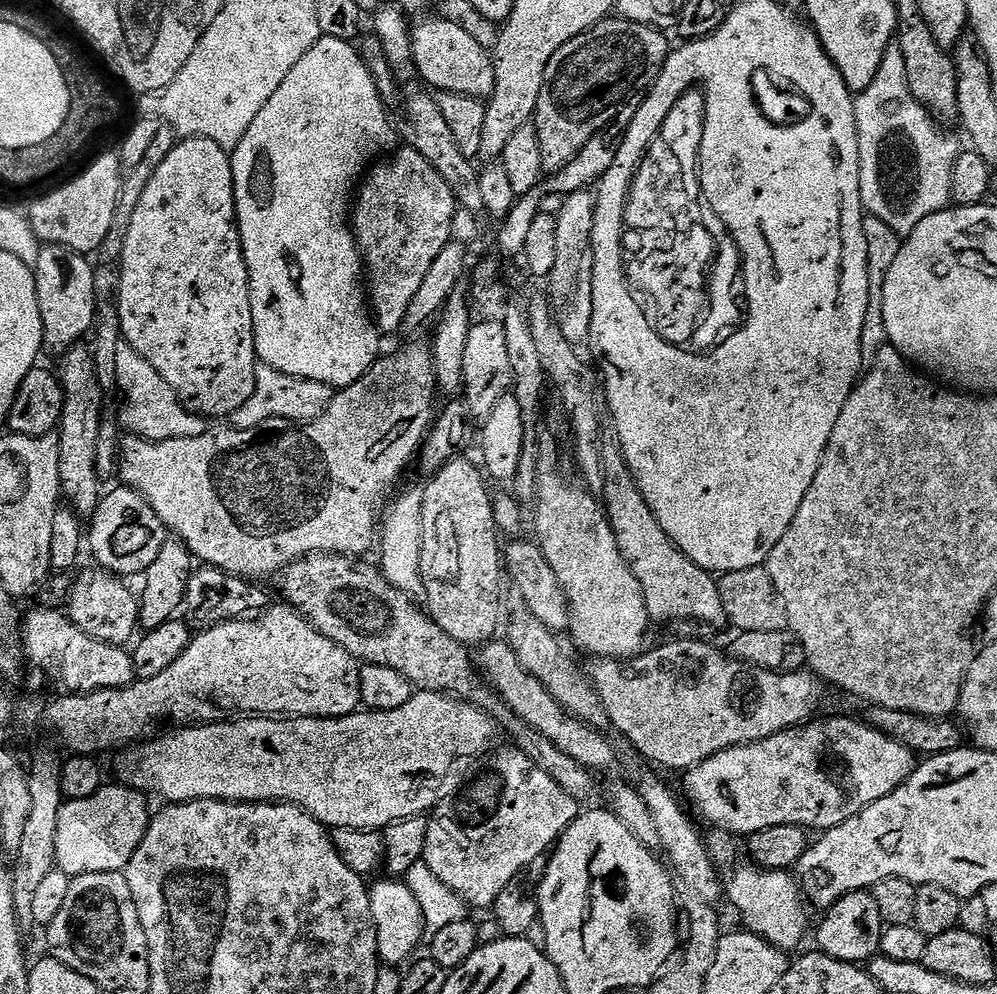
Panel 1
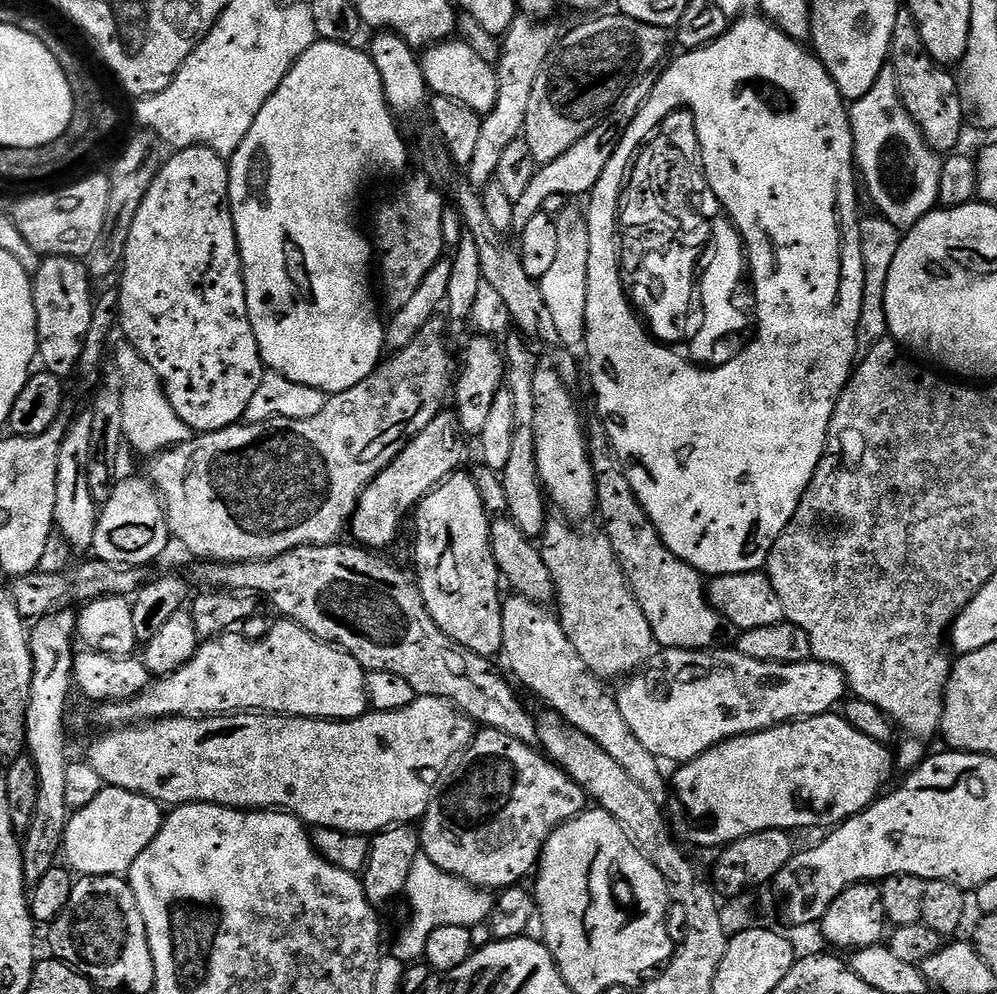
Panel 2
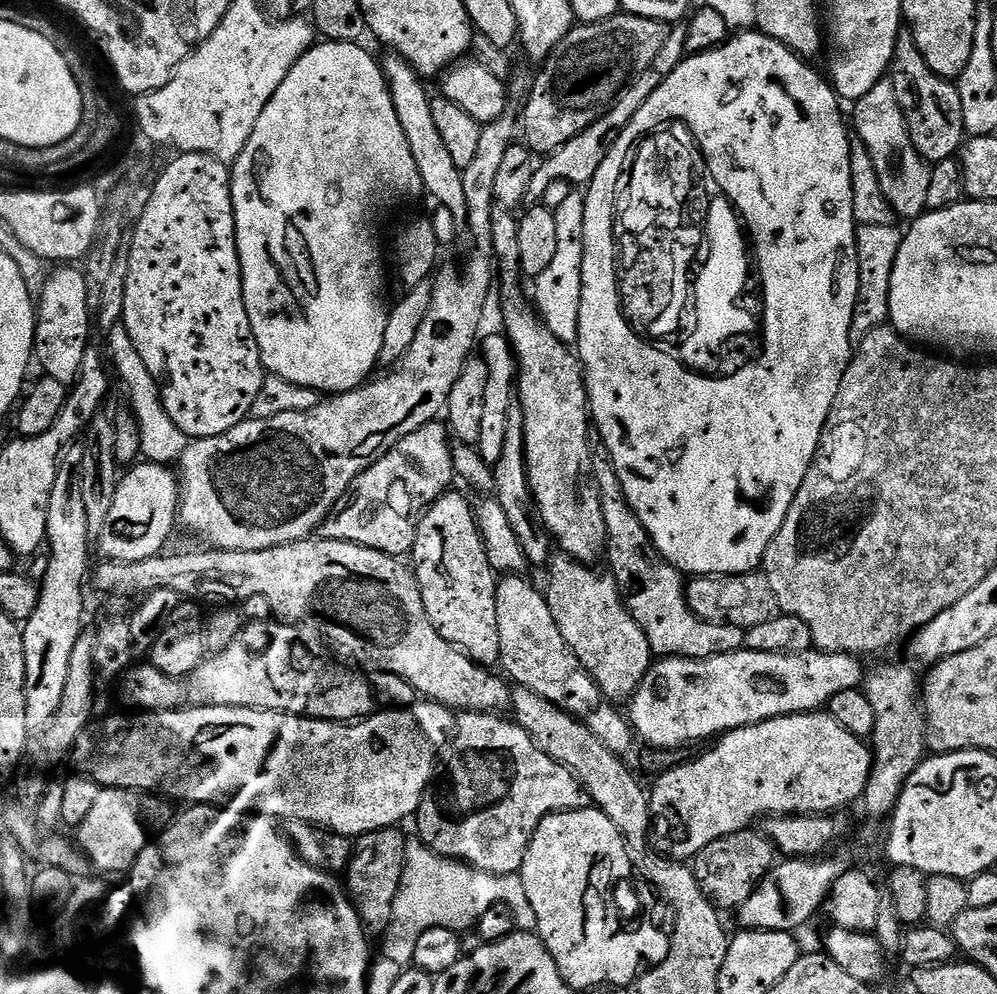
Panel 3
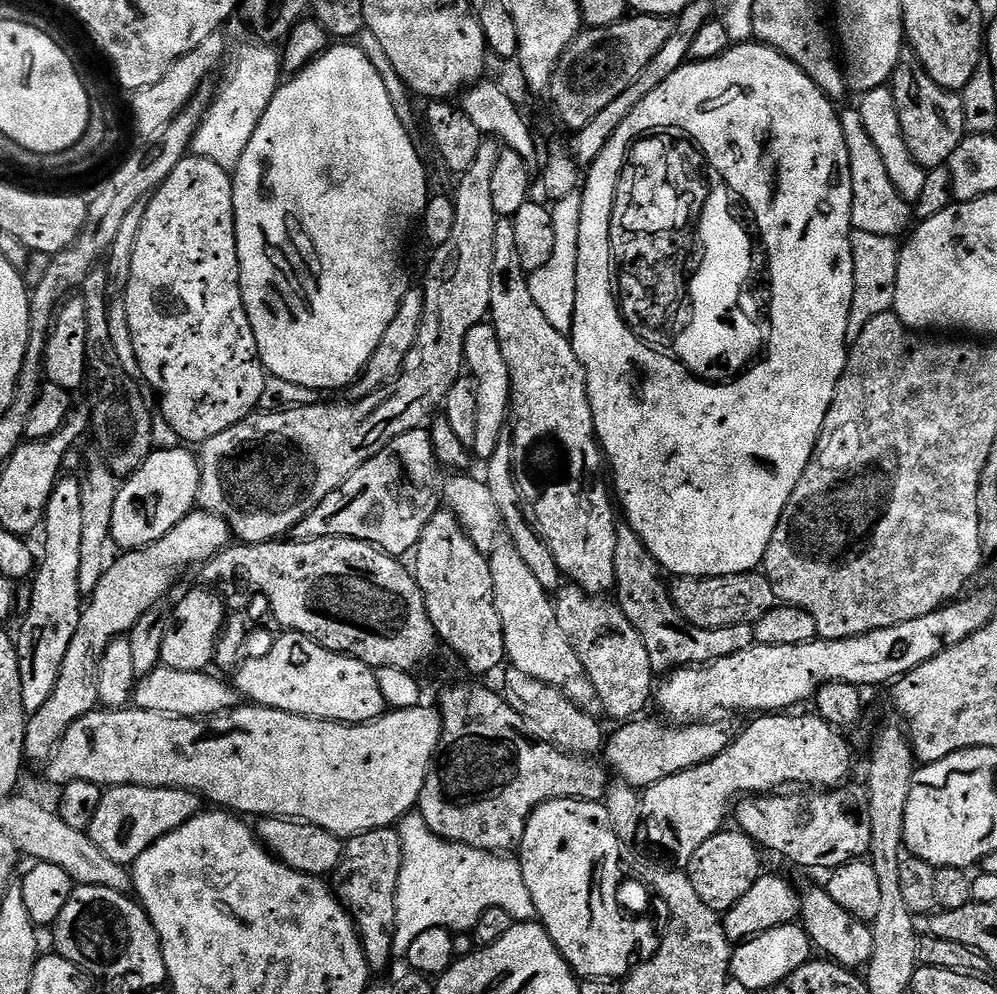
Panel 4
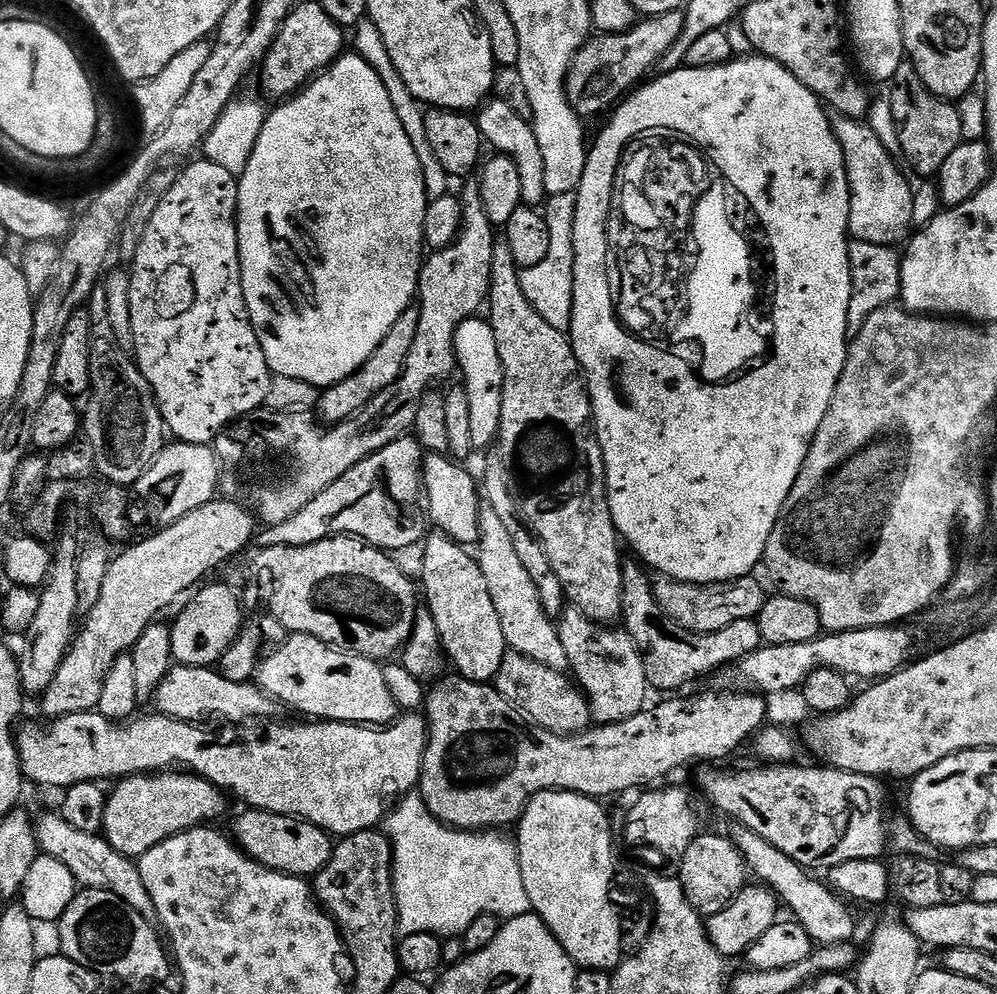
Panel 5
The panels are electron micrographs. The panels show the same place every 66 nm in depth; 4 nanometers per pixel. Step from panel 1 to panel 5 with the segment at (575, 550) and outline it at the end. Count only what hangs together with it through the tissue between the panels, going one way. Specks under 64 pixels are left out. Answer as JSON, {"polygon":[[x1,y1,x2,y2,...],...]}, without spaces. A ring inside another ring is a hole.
{"polygon":[[571,606,564,610,556,625,559,641,566,651,569,671,588,697,592,719,597,725,625,721,644,710,650,685,641,652,627,632,598,624]]}

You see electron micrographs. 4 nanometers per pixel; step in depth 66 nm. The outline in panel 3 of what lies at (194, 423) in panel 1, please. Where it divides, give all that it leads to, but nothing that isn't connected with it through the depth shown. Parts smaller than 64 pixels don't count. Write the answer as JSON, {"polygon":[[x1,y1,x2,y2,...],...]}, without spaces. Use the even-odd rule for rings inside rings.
{"polygon":[[123,323,114,326,114,330,110,333,110,340,112,340,112,352,116,355,116,372,120,375,121,382,128,387,128,400,132,403,130,412,137,426,140,427,140,450,143,459,154,464,175,465,182,453,187,450,190,437,182,430,178,430,170,414,166,414,164,399,160,396,160,385,146,370,146,362,142,362,142,354,134,350]]}

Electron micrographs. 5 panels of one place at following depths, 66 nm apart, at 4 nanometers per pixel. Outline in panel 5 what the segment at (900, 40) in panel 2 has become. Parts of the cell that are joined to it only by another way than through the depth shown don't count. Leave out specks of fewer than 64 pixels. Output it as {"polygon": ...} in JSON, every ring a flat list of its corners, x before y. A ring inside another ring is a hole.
{"polygon":[[905,62,898,66,898,74,891,80,890,103,893,108,894,123,897,126,898,142,900,143,899,155,904,155,904,160,920,175,920,178,939,177,946,158,954,154,956,147,963,141,962,124,965,117,955,103,943,100,934,95,918,78,914,66]]}

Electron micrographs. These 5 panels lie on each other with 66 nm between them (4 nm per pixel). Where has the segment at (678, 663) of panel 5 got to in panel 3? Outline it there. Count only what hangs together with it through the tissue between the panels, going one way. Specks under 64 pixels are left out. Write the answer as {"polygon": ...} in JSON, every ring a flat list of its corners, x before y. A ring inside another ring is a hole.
{"polygon":[[602,446,592,450,592,477,600,488,602,518,606,518,606,560,612,563,610,571,617,580,625,606,649,639,653,657,685,656,701,660,741,651,746,644,745,629,699,620,694,610,690,610,682,573,660,555,646,526,638,522,638,514,630,510,626,490,622,490,618,470,612,464,612,456]]}

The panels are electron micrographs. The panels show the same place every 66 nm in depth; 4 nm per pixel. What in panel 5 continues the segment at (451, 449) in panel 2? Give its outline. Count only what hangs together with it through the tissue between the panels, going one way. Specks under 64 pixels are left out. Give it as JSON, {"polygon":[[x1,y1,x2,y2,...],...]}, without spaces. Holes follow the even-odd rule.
{"polygon":[[411,435,400,436,390,446,382,446,358,466,346,470,338,482,326,486,314,502,302,506,294,518,267,525,255,537,256,548,270,546,310,546,328,540,331,536,355,536,365,544,373,544,389,554,403,548,412,548,425,539,426,504,424,485,424,458,419,442]]}

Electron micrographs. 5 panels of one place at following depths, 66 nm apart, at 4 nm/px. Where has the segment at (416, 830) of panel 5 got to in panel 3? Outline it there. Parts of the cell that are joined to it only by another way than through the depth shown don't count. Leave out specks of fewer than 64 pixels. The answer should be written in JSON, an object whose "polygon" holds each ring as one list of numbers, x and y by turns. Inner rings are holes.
{"polygon":[[409,843,398,898,394,898,392,921,382,933,382,955,390,958,390,962,398,962,402,966,411,965,414,946,418,946,418,938,422,938,426,930,475,929,482,914,486,914,486,910,495,904,510,905,516,914,519,931,532,932,535,929,536,915,530,906,530,898,526,898,526,886,522,886,519,875,495,876,492,872,483,872,460,860,451,860,431,852,422,843]]}

